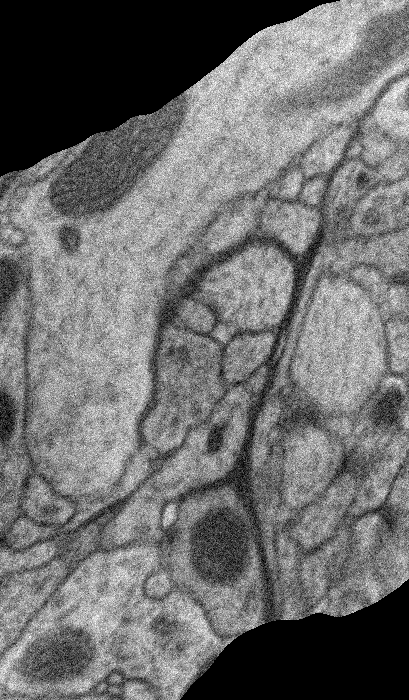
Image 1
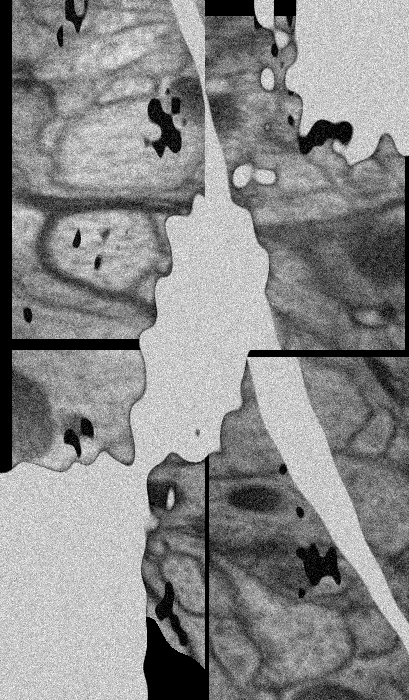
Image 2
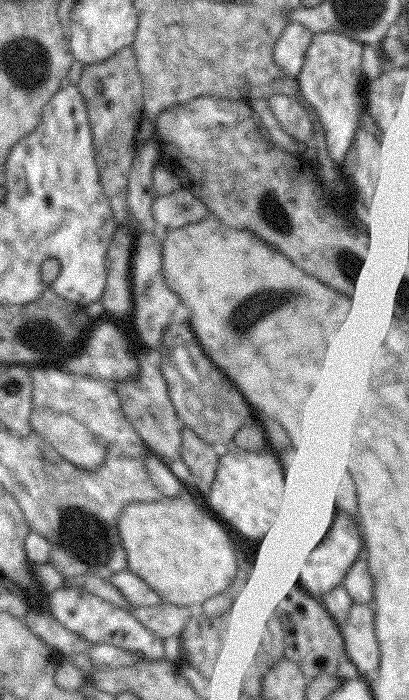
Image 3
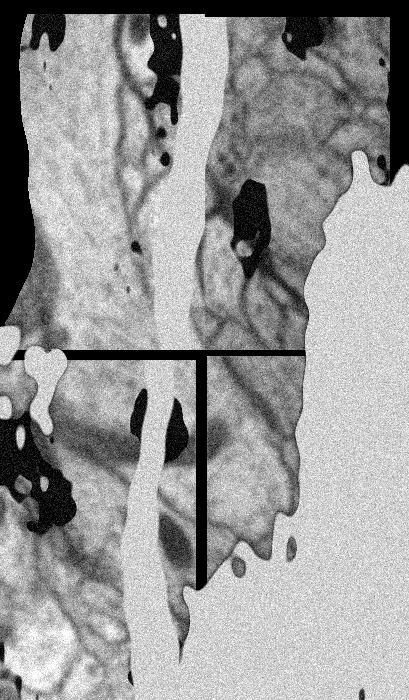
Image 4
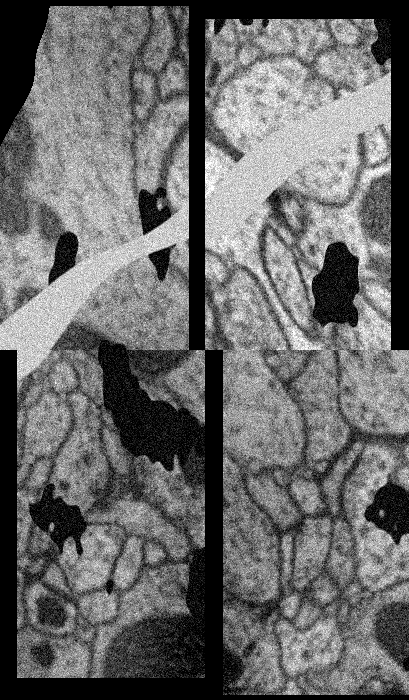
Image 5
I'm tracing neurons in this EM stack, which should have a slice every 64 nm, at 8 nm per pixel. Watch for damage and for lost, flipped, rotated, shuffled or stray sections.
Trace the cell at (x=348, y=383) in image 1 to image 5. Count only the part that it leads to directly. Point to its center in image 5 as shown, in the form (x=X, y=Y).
(x=275, y=111)

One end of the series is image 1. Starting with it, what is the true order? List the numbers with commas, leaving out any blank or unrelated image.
1, 2, 3, 4, 5

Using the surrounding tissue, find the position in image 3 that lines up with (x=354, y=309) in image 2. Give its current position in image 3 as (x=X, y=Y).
(x=101, y=322)

